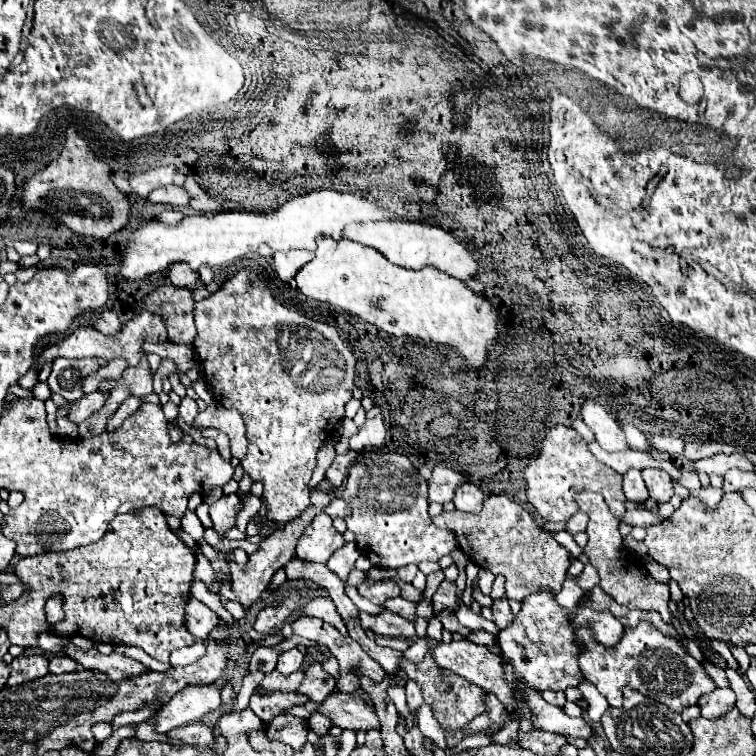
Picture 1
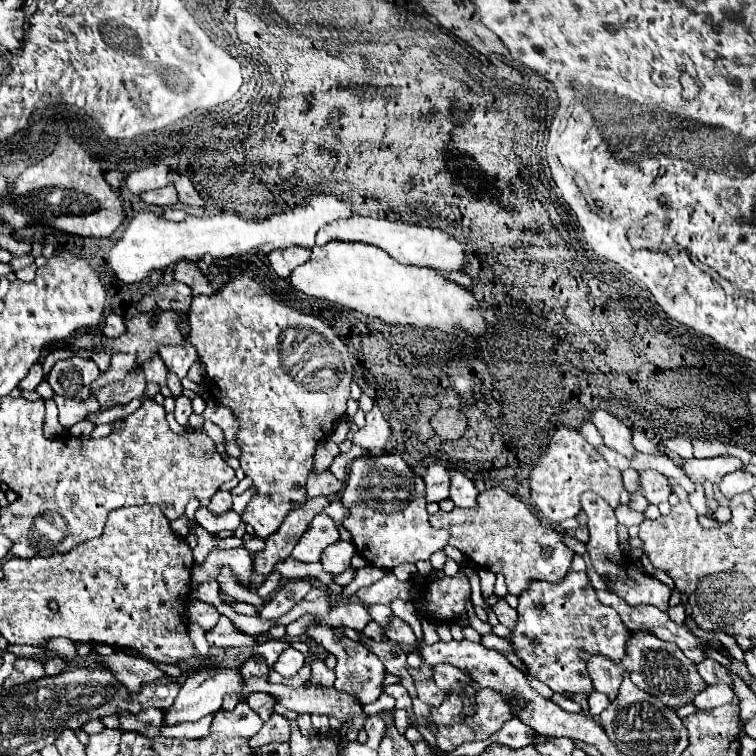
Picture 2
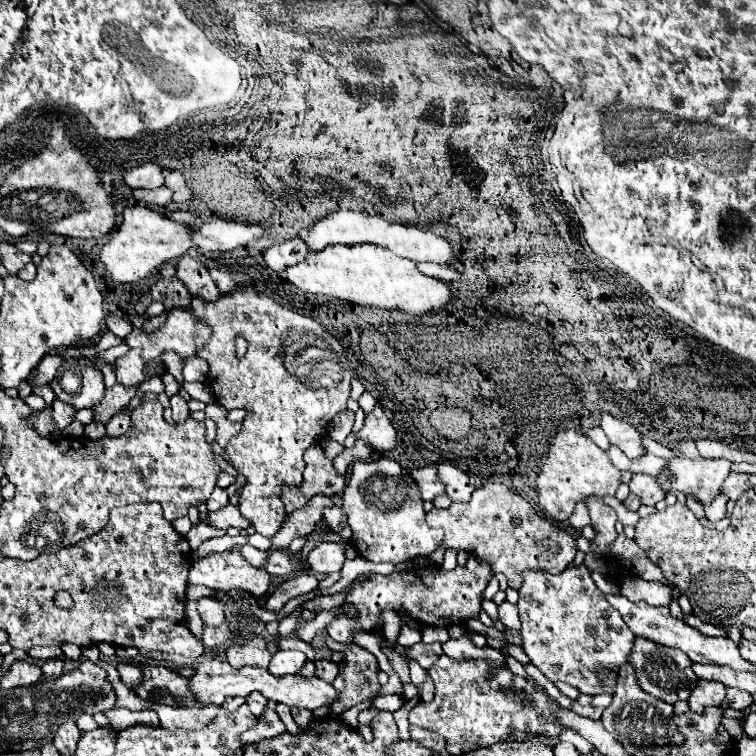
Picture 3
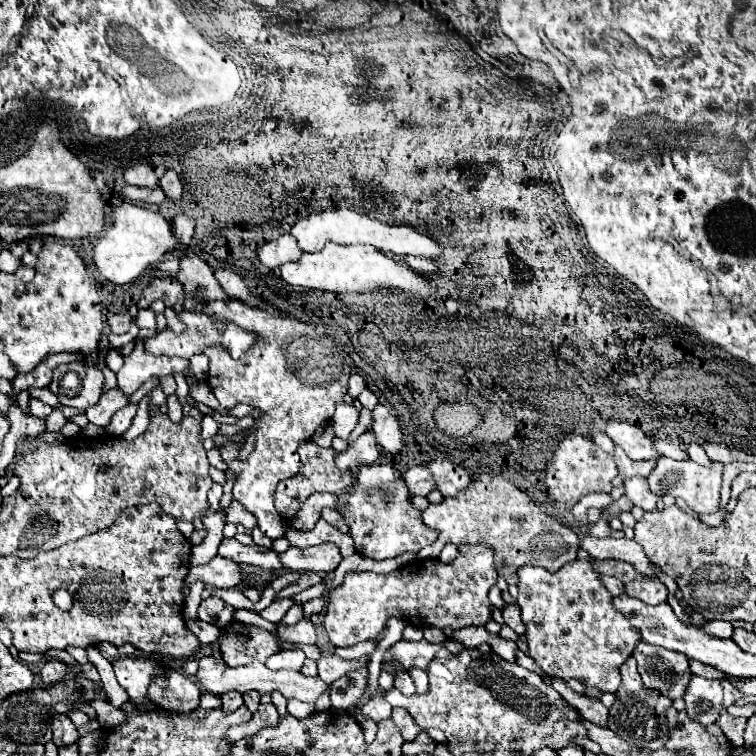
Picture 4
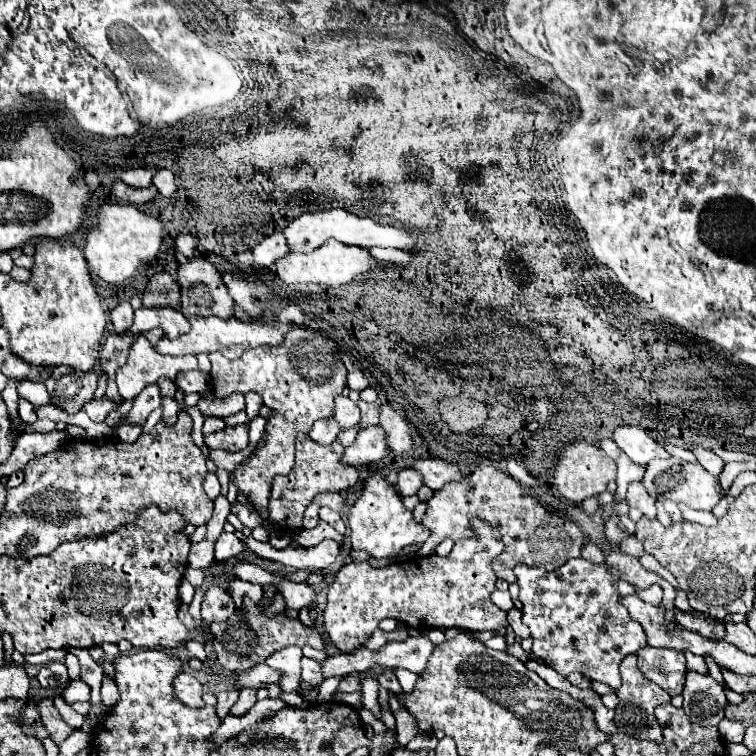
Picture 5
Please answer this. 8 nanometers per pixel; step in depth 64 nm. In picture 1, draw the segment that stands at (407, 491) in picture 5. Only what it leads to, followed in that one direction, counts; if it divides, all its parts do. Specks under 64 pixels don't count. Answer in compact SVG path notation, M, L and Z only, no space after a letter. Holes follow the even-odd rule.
M436 466L428 480L428 486L430 486L428 500L438 504L452 502L456 488L462 486L464 482L466 482L466 476L462 476L460 472L452 472L452 468L446 468L446 466Z

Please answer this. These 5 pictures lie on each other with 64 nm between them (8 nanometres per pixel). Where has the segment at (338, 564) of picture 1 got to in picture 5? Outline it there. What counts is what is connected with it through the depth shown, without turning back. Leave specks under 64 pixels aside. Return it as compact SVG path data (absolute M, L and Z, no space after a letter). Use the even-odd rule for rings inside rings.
M236 532L236 536L258 556L276 560L284 566L296 568L296 570L308 570L308 572L322 572L328 566L332 566L340 554L340 546L334 540L322 540L318 546L312 548L298 548L288 546L284 550L274 550L268 542L258 542L252 536L244 536L242 532Z

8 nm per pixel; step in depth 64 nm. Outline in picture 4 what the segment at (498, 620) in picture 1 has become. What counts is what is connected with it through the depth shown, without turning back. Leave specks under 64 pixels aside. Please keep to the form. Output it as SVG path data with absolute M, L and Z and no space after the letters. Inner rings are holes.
M506 604L502 608L502 618L504 618L504 624L508 624L518 636L524 636L524 624L520 620L520 608L518 608L518 604Z

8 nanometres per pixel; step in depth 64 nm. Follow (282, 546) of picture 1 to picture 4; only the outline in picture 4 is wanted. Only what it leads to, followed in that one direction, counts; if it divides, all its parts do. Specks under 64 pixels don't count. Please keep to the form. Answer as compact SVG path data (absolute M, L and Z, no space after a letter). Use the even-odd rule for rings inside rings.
M312 494L304 506L296 512L296 516L290 520L290 528L294 530L312 530L312 526L318 522L320 518L320 510L322 508L336 508L336 500L338 496L334 494Z

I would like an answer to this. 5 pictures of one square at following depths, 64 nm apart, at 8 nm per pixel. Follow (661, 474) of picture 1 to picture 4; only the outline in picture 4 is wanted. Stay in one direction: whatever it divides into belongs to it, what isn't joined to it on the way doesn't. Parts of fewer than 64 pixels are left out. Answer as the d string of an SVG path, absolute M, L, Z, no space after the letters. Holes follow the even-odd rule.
M634 476L634 478L626 480L624 486L626 486L626 496L634 502L634 506L644 508L646 512L654 512L654 510L656 510L658 496L650 492L646 478L642 478L642 476Z

